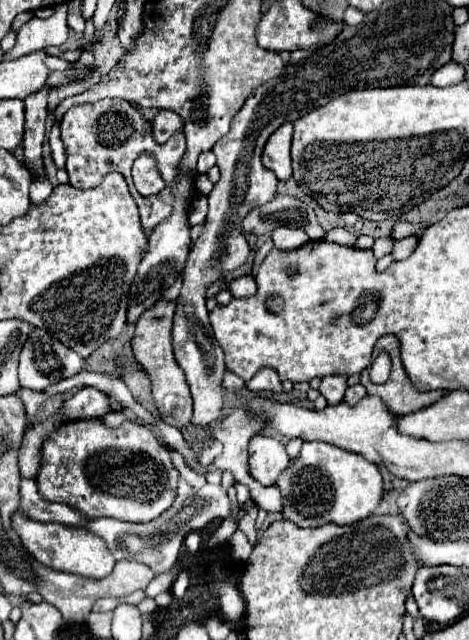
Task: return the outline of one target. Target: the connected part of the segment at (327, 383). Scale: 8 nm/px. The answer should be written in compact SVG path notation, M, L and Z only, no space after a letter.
M326 376L322 378L320 394L328 400L328 406L336 406L342 402L346 388L346 376Z

